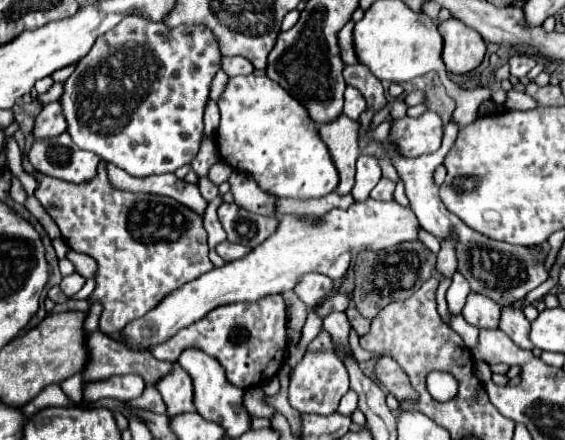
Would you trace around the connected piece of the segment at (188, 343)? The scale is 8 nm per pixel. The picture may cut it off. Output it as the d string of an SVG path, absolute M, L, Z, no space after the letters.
M268 295L254 303L230 303L216 307L214 311L210 311L210 315L192 323L190 327L184 327L166 343L150 347L148 353L152 353L156 359L176 361L186 347L200 347L204 353L220 361L220 365L226 369L226 379L232 385L248 389L262 385L266 379L274 377L280 371L280 367L284 365L286 345L288 333L284 299L280 295Z

